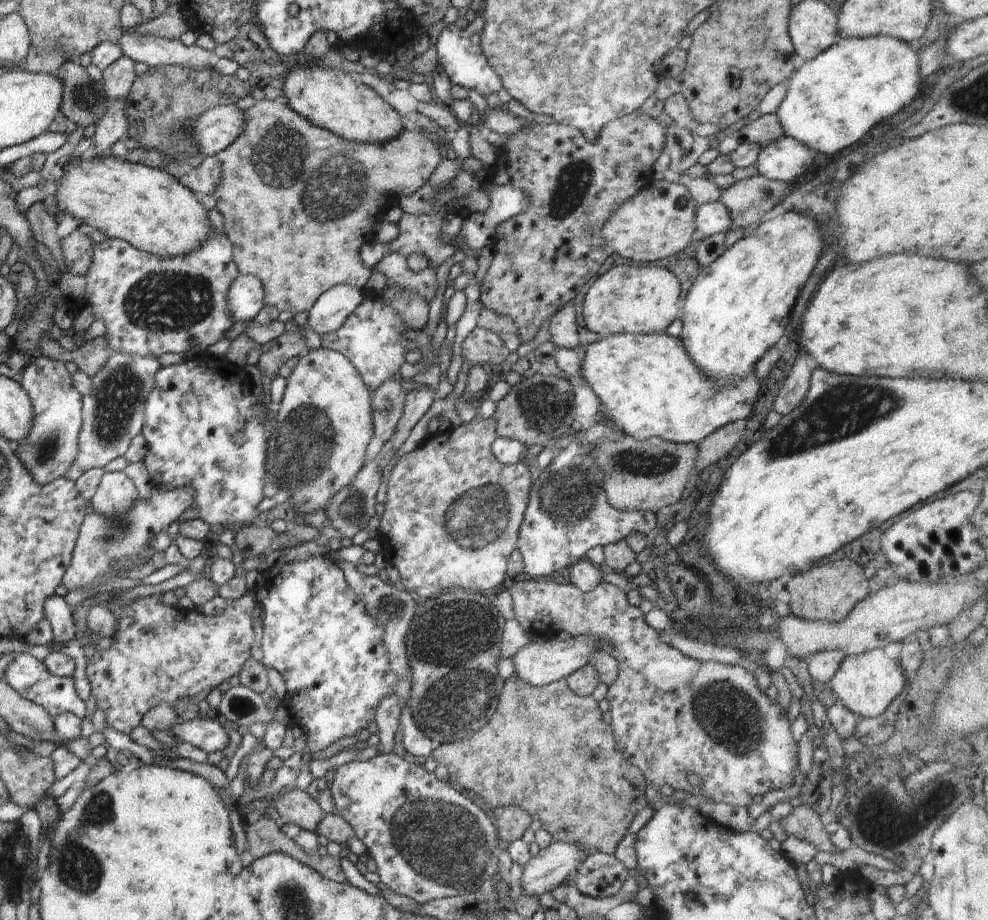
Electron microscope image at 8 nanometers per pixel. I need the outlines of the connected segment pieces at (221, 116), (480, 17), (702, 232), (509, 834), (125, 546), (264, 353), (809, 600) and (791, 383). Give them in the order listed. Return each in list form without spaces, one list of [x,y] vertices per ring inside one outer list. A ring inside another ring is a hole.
[[[218,105],[193,121],[193,139],[203,156],[214,157],[245,131],[245,116],[236,105]]]
[[[479,11],[468,26],[448,25],[438,36],[436,43],[438,66],[443,67],[452,85],[476,90],[482,97],[496,94],[503,87],[501,78],[494,72],[481,47],[481,36],[485,27],[485,16]]]
[[[720,200],[698,205],[695,212],[697,238],[728,232],[733,228],[733,218],[730,211]]]
[[[514,805],[497,806],[493,813],[496,818],[497,836],[502,846],[521,839],[532,822],[532,817],[525,810]]]
[[[191,486],[176,487],[168,492],[157,492],[152,488],[150,501],[141,502],[138,498],[133,504],[131,510],[124,517],[117,517],[116,519],[108,519],[105,516],[89,510],[88,514],[84,517],[83,523],[79,528],[79,537],[73,550],[70,566],[66,569],[64,576],[62,577],[62,585],[67,588],[68,591],[75,590],[80,587],[84,587],[88,584],[92,584],[94,580],[102,578],[106,572],[111,570],[115,574],[119,574],[122,570],[130,571],[130,569],[118,569],[110,568],[110,564],[114,560],[121,556],[137,555],[141,550],[144,550],[148,546],[150,537],[157,532],[166,531],[170,524],[180,518],[181,514],[184,514],[188,508],[194,505],[195,492]]]
[[[304,327],[300,331],[293,333],[286,333],[280,335],[278,338],[275,338],[273,341],[267,342],[266,344],[261,345],[260,347],[260,357],[258,362],[255,364],[258,367],[258,370],[262,374],[266,374],[268,378],[274,379],[279,376],[279,368],[292,357],[298,357],[300,350],[305,346],[305,339],[301,332],[304,330]]]
[[[836,560],[826,562],[822,566],[814,564],[812,568],[796,573],[785,584],[790,593],[789,603],[792,614],[811,621],[842,622],[848,613],[871,592],[868,579],[864,576],[864,568],[852,560]]]
[[[800,356],[795,361],[787,382],[779,390],[773,403],[773,410],[784,416],[802,404],[802,401],[806,398],[808,389],[811,387],[810,372],[812,372],[810,366]]]

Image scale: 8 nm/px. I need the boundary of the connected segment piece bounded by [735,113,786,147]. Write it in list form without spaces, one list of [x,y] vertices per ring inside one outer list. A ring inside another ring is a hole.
[[[776,113],[763,114],[756,121],[750,122],[735,135],[744,141],[763,147],[773,140],[780,140],[785,130]]]

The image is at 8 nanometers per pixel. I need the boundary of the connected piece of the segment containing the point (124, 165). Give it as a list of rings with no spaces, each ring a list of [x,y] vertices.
[[[82,156],[81,160],[70,162],[62,171],[64,174],[59,173],[52,177],[61,180],[55,193],[58,216],[71,214],[73,218],[82,220],[82,223],[100,230],[108,238],[126,241],[138,250],[167,259],[181,257],[199,249],[209,237],[211,224],[208,211],[194,193],[166,169],[147,167],[126,160],[118,162],[110,157]]]

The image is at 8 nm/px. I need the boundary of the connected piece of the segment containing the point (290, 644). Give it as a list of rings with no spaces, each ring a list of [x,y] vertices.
[[[311,556],[308,560],[289,563],[282,560],[272,568],[265,567],[254,591],[262,611],[262,662],[283,676],[290,708],[307,734],[311,752],[326,750],[332,742],[367,728],[375,719],[380,701],[395,694],[397,676],[389,663],[382,627],[367,613],[363,600],[352,590],[342,569],[328,556]]]

